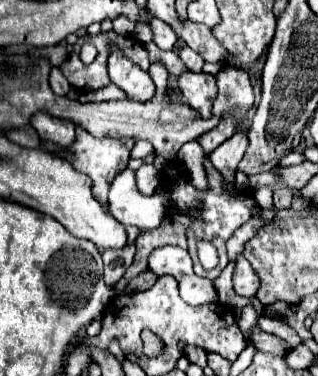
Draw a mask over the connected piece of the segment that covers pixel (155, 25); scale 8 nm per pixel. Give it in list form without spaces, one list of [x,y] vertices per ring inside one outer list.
[[[153,18],[153,20],[149,22],[149,26],[151,26],[151,32],[153,32],[153,42],[155,42],[161,50],[173,50],[175,42],[177,42],[175,32],[173,32],[167,24],[163,24],[163,20],[157,20],[157,18]]]

